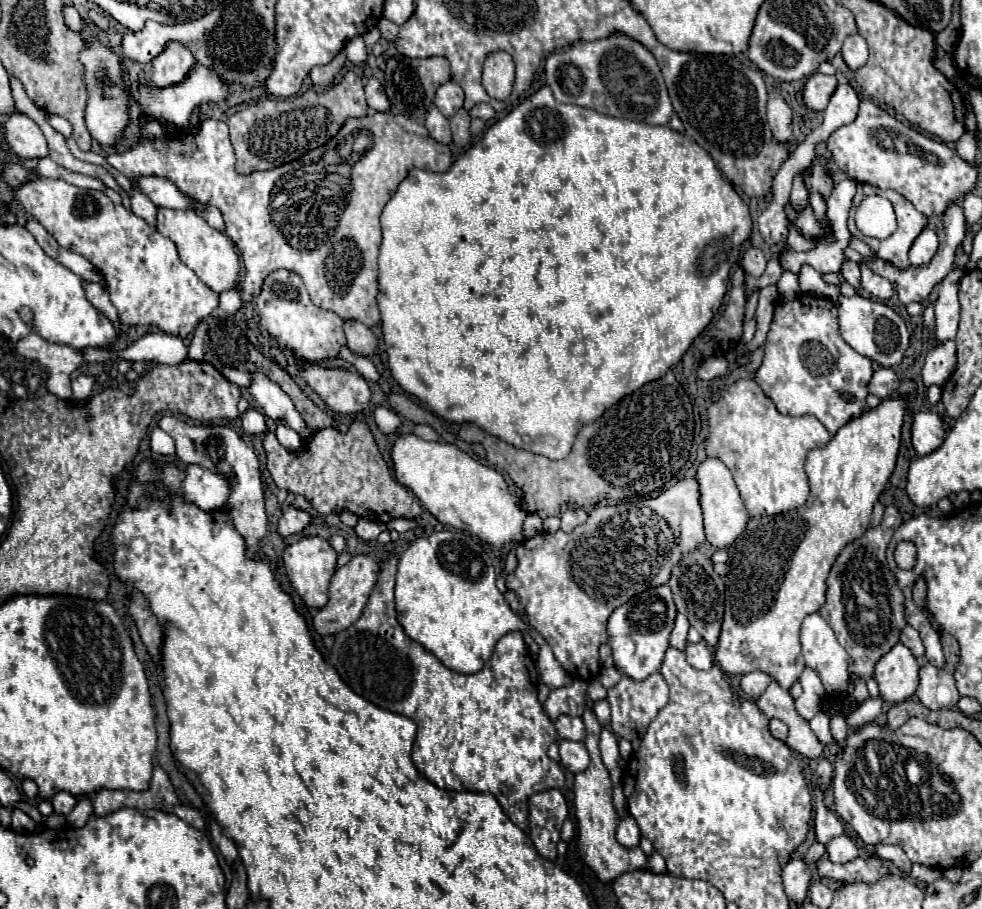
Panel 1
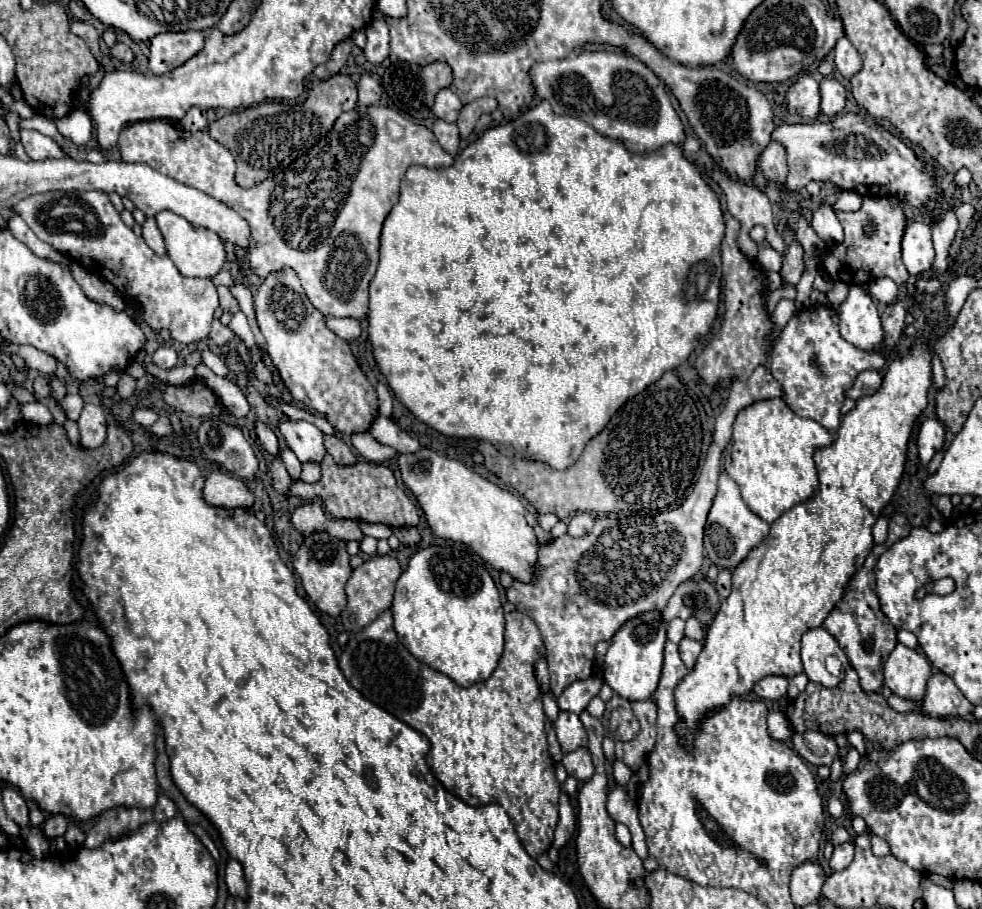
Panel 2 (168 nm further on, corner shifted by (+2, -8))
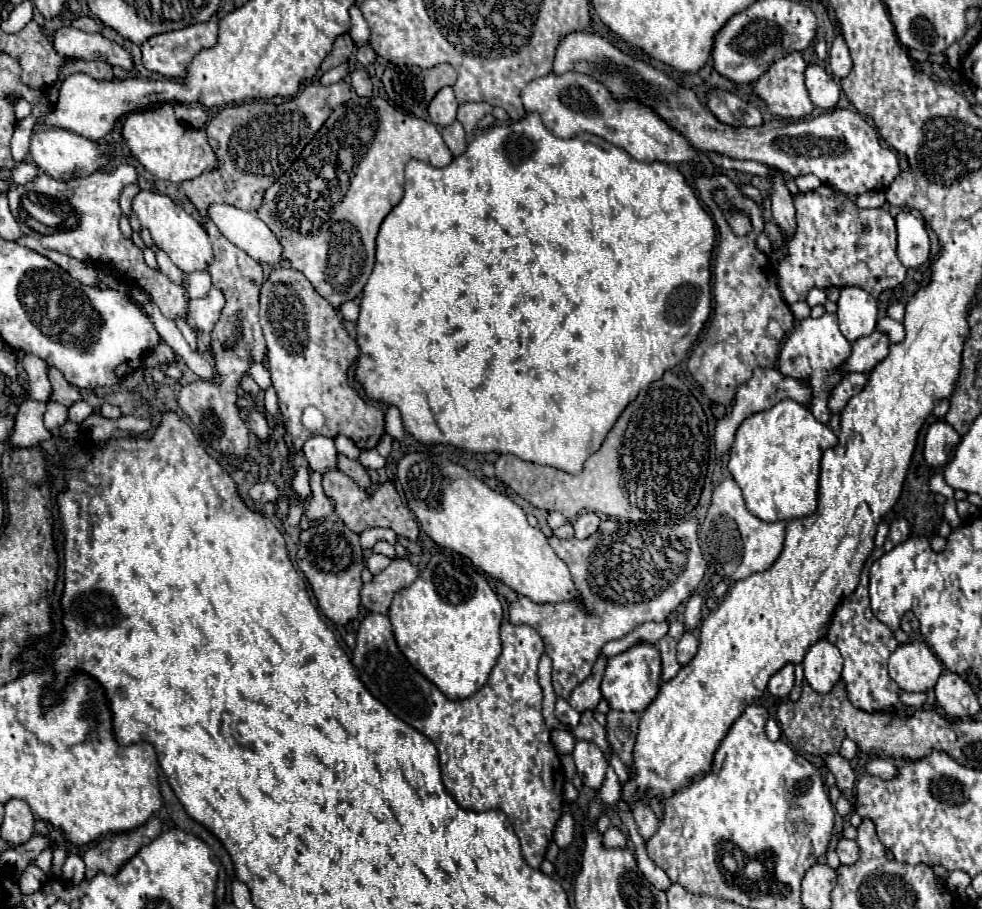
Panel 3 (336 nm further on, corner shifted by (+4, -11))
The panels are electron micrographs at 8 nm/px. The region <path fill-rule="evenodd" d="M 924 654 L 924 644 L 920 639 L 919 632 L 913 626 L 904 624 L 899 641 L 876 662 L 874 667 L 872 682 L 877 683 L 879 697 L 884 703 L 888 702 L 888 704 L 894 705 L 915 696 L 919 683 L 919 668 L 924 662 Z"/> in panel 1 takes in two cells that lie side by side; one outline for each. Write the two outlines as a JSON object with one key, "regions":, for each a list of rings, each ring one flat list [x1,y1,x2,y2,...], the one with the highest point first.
{"regions":[[[907,624,902,626,902,633,900,634,899,641,904,644,921,663,924,662,924,644,922,643,922,639,920,639,919,632,917,632,913,626]],[[898,641,874,667,872,682,877,683,882,701,894,705,915,696,919,668,919,659]]]}

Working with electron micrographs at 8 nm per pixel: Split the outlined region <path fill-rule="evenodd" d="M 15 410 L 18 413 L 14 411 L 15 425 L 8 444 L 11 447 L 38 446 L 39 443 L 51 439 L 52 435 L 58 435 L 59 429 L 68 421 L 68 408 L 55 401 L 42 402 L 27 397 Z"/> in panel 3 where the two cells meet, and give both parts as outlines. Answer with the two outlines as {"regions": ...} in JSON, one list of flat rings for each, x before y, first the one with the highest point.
{"regions":[[[27,397,23,404,15,407,15,425,10,437,11,447,34,447,43,441,51,439,50,431,45,429,43,417,47,402,37,401]],[[47,401,46,413,43,417,43,424,51,435,58,435,59,429,68,421,68,408,55,401]]]}

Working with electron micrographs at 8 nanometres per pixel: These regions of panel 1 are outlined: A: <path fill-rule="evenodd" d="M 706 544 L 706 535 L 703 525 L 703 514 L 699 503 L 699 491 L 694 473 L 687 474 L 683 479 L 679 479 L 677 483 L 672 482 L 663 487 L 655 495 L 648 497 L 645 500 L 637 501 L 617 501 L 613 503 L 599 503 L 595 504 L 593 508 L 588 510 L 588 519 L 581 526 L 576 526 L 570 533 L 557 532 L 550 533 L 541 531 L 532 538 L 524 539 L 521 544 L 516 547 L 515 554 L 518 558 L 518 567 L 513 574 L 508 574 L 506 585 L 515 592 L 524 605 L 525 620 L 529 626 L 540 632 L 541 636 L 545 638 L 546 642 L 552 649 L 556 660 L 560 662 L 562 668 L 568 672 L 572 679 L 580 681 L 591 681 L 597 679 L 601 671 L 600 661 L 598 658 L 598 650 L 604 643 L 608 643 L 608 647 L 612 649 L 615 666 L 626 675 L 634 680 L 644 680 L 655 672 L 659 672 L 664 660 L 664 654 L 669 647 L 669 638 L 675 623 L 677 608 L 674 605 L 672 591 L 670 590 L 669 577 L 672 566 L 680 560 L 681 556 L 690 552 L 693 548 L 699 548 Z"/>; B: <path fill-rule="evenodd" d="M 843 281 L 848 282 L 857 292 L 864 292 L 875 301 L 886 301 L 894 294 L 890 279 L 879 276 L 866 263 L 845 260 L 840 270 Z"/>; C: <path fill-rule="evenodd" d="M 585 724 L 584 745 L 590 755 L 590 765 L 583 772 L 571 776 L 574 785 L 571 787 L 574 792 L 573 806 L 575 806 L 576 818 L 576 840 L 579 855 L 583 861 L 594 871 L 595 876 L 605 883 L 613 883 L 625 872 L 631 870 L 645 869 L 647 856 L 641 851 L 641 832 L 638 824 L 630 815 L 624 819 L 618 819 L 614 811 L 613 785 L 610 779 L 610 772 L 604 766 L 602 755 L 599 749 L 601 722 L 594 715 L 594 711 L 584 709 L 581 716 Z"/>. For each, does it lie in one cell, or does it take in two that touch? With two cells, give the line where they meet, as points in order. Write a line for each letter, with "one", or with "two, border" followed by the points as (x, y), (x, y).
A: two, border (666, 584), (656, 584), (644, 588), (622, 603), (608, 617), (606, 622), (607, 642)
B: two, border (859, 263), (860, 282), (863, 291)
C: two, border (620, 819), (614, 833), (615, 839), (625, 847), (638, 847)

